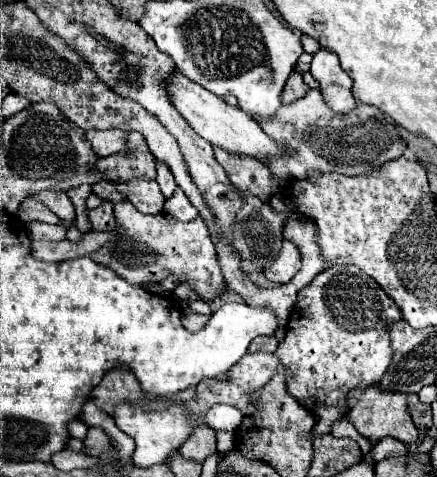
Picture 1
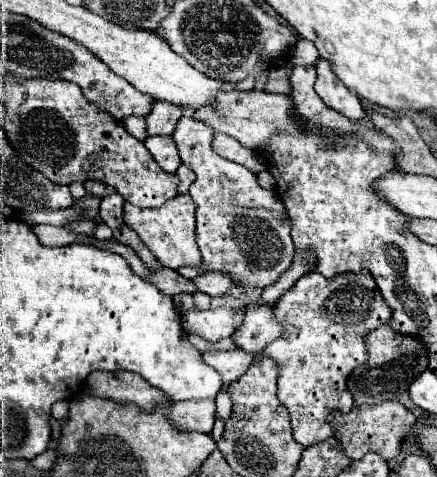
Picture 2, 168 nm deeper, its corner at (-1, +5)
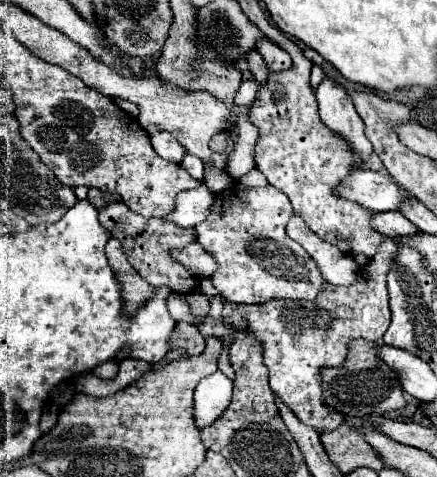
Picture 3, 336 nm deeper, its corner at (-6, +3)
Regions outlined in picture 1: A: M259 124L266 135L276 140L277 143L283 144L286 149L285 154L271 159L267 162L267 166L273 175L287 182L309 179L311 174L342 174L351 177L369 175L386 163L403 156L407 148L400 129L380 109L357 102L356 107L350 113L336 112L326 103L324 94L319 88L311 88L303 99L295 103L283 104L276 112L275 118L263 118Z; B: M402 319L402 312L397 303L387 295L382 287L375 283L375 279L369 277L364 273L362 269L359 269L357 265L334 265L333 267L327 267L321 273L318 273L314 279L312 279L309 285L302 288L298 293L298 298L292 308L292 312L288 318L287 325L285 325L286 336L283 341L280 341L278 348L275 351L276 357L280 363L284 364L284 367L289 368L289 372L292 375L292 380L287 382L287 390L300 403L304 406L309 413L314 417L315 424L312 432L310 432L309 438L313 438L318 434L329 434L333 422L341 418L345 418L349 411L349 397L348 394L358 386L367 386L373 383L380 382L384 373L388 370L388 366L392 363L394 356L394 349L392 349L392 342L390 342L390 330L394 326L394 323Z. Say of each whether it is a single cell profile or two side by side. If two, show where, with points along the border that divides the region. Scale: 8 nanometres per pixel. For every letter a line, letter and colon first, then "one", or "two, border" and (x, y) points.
A: one
B: one

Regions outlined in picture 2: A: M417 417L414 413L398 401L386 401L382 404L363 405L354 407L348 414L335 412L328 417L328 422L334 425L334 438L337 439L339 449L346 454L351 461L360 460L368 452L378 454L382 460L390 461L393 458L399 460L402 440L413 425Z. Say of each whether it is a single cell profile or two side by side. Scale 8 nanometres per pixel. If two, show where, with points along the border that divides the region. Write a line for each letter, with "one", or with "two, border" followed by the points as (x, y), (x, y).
A: one

